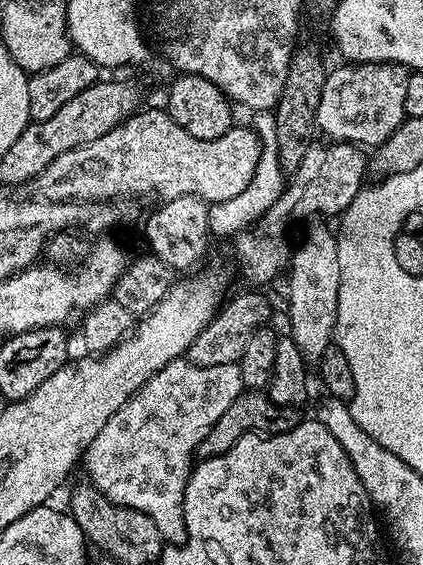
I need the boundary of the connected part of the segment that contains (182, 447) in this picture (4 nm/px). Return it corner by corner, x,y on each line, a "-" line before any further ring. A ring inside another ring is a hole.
186,359
170,361
165,367
161,367
161,371
154,373
154,375
139,388
138,393
134,393
132,397
111,416
109,423
105,423
105,427
101,427
101,431
97,431
97,439
93,439
93,443
89,443
87,452
84,453
81,458
81,469
87,472
86,480
94,485
97,491
101,491
113,503
124,505
133,511
141,511
145,515
149,515
149,519
153,519
153,523
157,523
157,531
163,537
164,542
172,545
182,544
183,540
186,539
185,507
183,506
183,500
185,499
187,478
190,476
193,468
191,456
193,458
196,456
201,439
205,439
205,435
209,435
209,431
213,431
217,419
221,419
221,415
225,415
225,411
229,411
229,406
233,404
233,399
237,399
244,391
245,386
241,379
241,371
239,370
238,364
222,365
221,367
197,367
192,361

